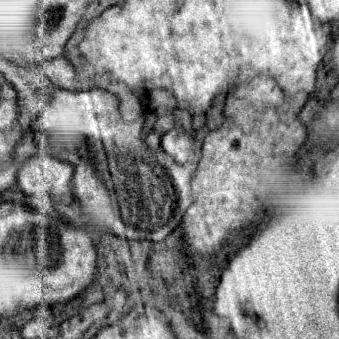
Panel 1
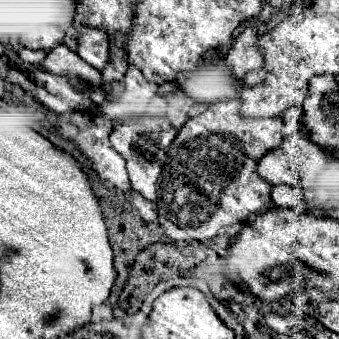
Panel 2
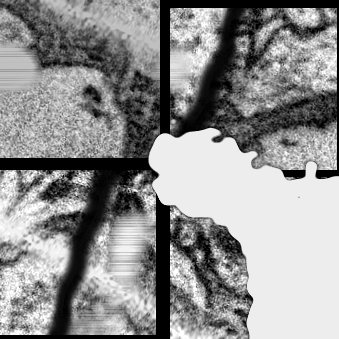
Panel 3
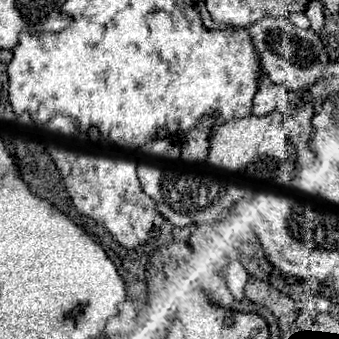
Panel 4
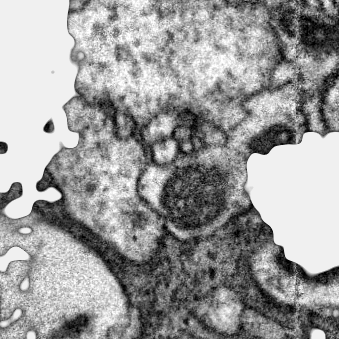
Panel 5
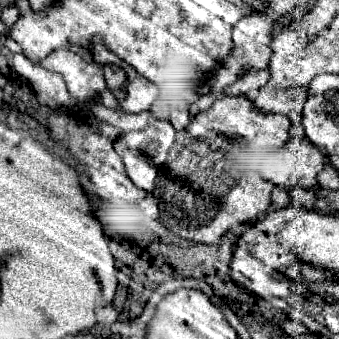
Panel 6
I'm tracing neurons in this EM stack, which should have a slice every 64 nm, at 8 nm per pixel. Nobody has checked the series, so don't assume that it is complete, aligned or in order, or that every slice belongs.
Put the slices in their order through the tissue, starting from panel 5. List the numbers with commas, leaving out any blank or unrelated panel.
5, 4, 1, 3, 6, 2

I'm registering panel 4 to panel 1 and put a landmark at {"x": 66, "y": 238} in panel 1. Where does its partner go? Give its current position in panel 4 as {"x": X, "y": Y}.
{"x": 282, "y": 206}

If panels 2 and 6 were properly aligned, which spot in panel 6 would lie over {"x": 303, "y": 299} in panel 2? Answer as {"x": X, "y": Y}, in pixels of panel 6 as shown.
{"x": 303, "y": 299}

